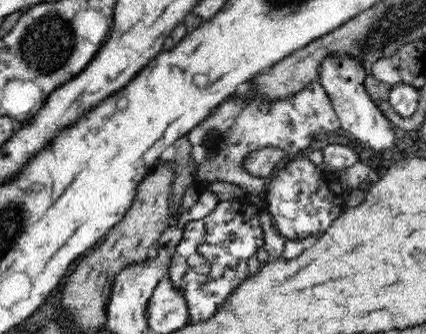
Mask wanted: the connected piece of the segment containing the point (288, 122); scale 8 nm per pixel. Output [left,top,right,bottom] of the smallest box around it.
[187,80,341,195]

